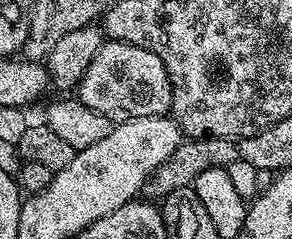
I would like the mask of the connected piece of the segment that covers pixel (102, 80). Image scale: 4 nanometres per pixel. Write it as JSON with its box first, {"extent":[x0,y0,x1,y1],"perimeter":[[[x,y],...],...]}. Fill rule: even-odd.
{"extent":[77,41,171,124],"perimeter":[[[104,41],[77,85],[77,97],[89,109],[109,117],[112,124],[167,115],[171,110],[171,78],[157,53],[132,43]]]}

